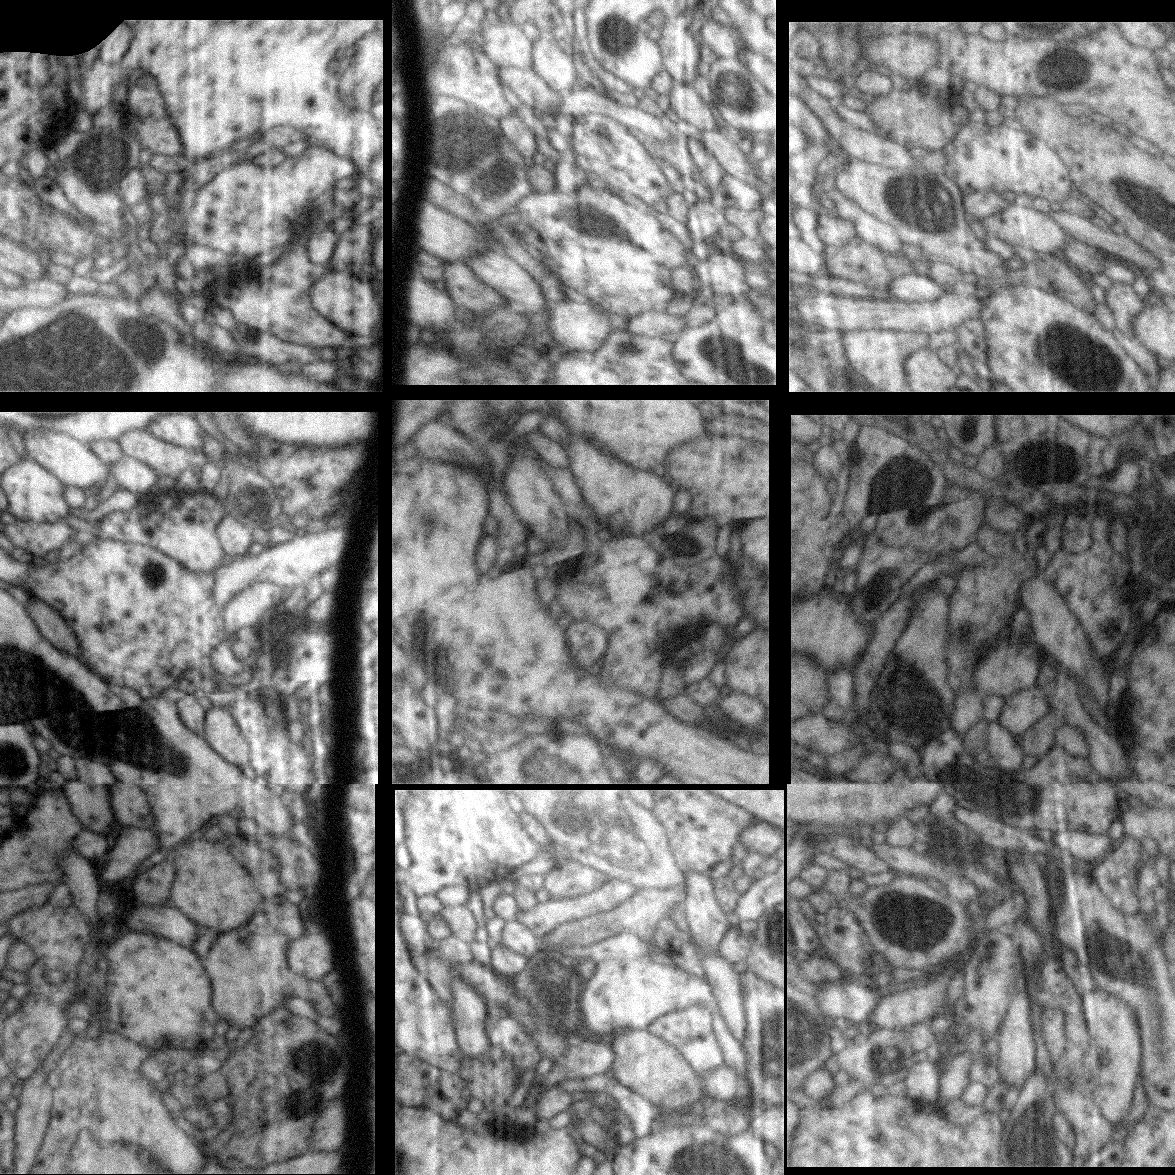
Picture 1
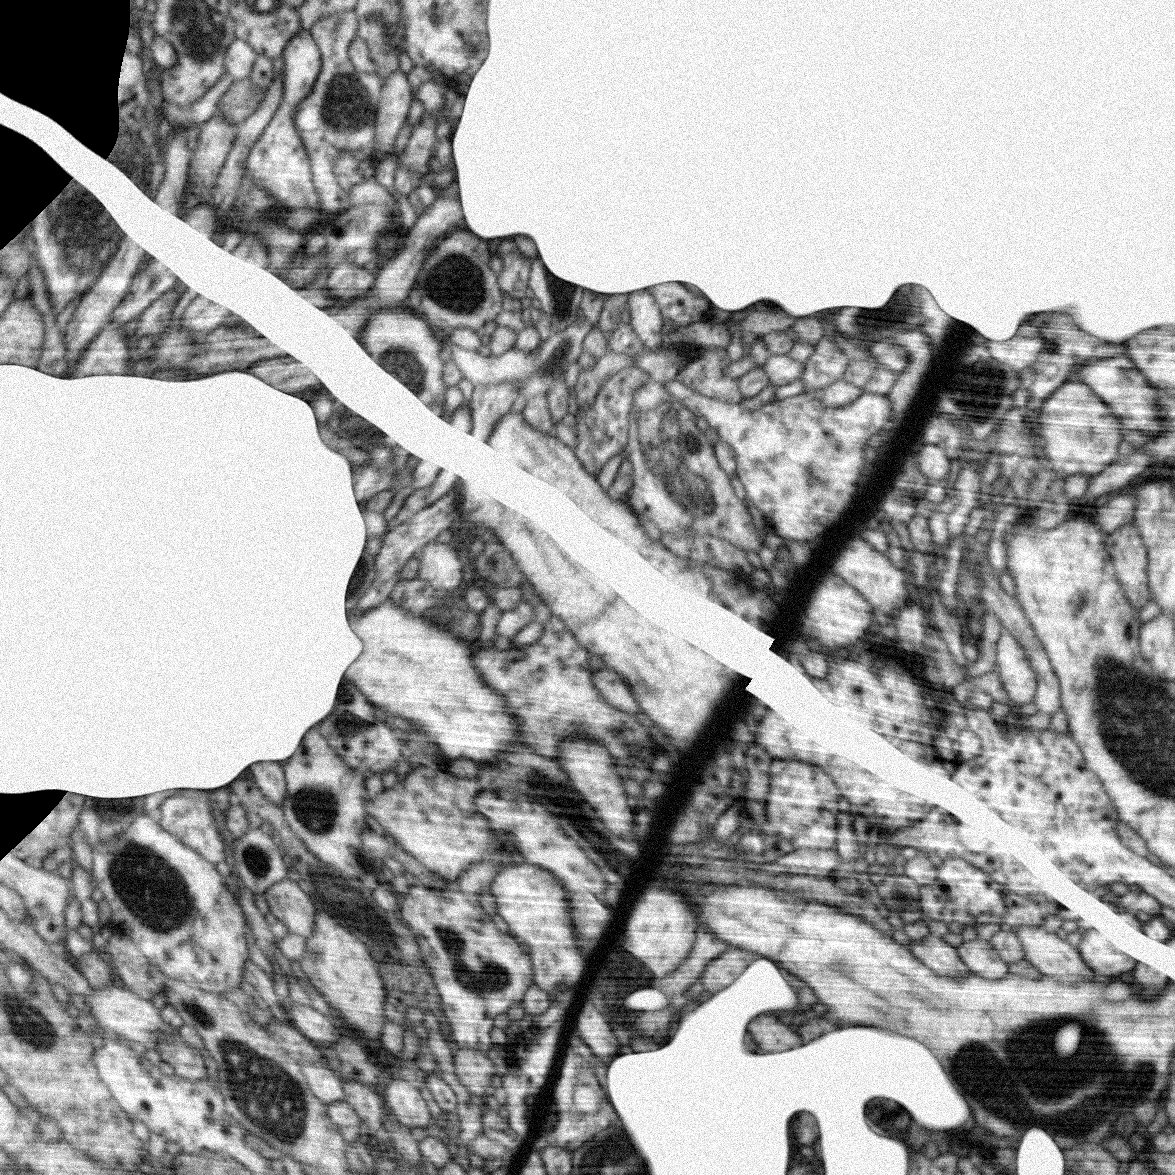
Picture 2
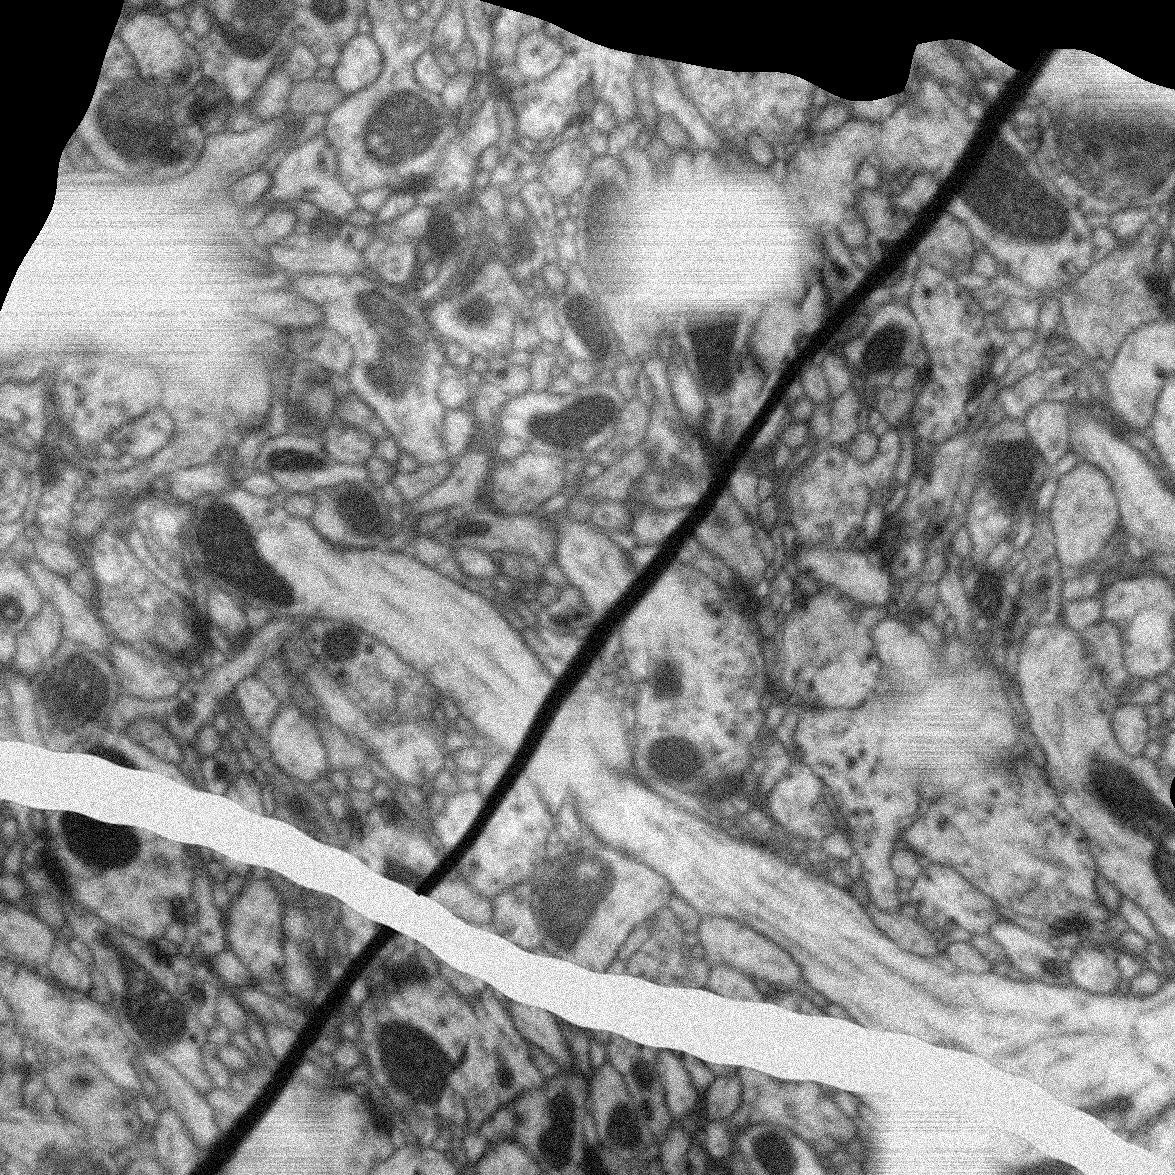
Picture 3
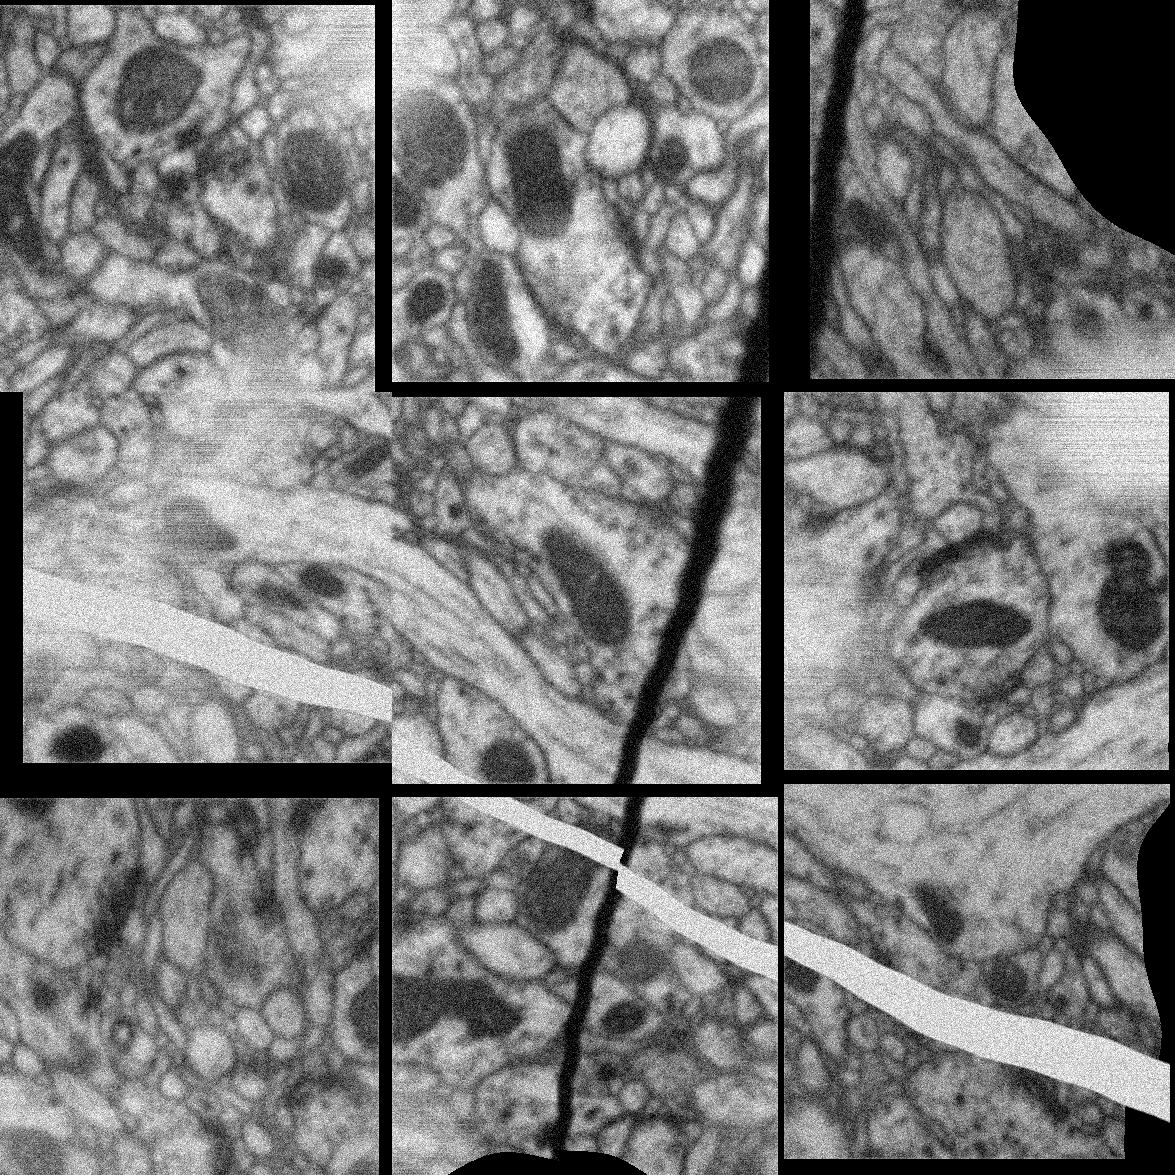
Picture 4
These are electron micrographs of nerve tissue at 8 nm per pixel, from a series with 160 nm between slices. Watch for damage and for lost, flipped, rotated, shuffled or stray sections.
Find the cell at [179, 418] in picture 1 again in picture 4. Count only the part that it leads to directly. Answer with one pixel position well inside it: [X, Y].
[813, 745]

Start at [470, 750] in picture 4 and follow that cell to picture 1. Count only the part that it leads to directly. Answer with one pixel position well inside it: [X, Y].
[636, 501]

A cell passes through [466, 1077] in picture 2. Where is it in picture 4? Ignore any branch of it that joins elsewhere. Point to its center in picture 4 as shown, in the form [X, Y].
[282, 1013]

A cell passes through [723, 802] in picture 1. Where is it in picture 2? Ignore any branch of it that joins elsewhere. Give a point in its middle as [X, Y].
[603, 429]

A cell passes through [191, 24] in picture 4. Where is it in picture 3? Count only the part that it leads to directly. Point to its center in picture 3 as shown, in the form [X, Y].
[429, 74]

